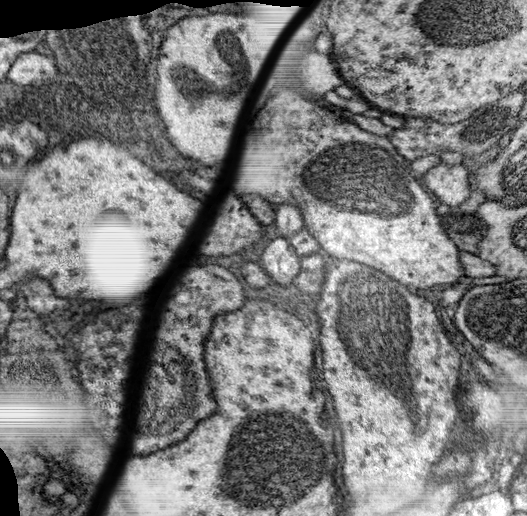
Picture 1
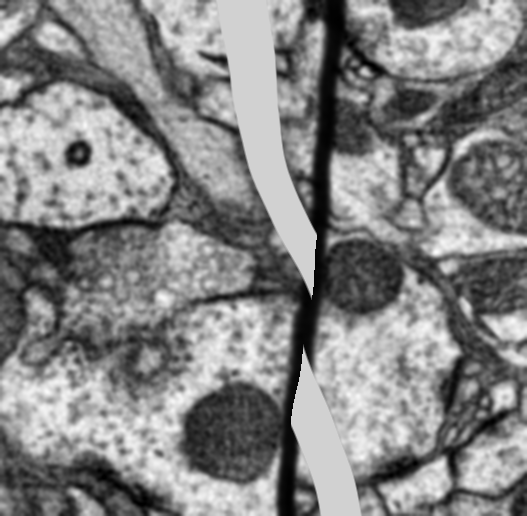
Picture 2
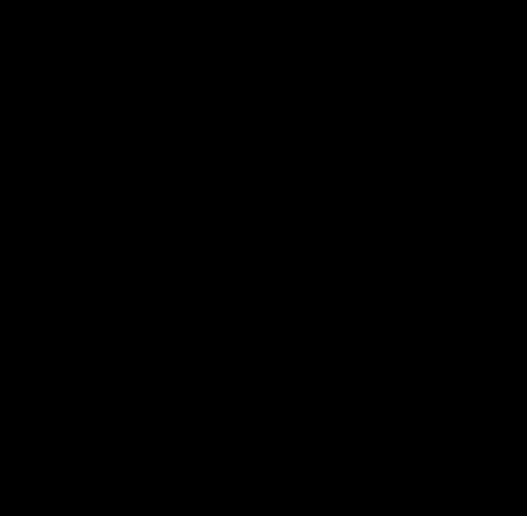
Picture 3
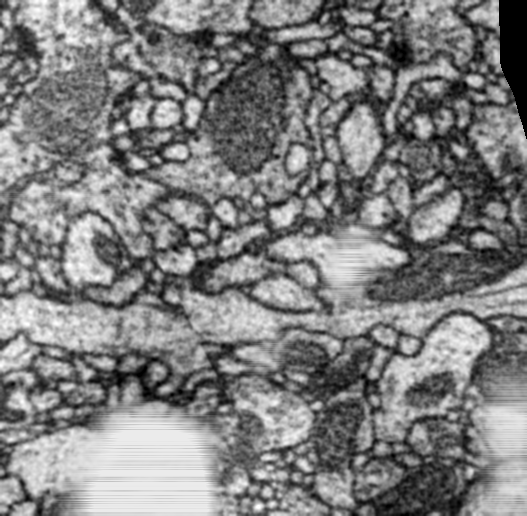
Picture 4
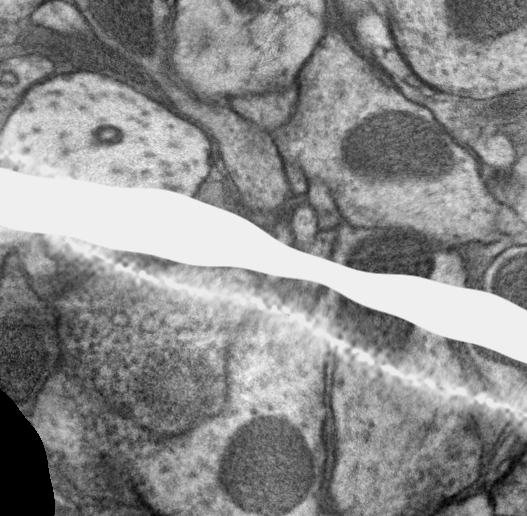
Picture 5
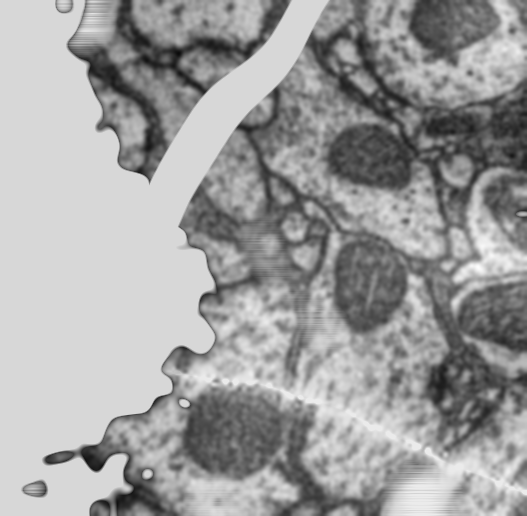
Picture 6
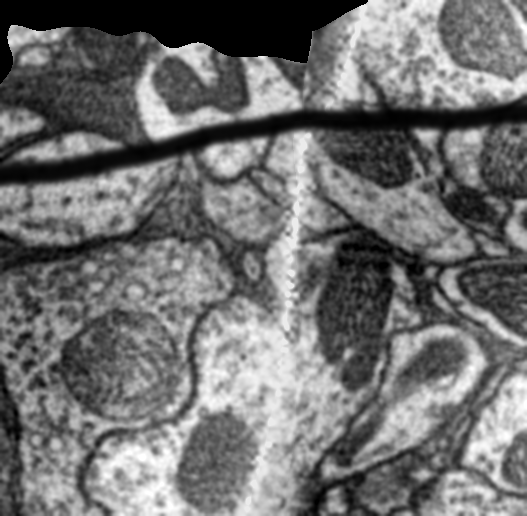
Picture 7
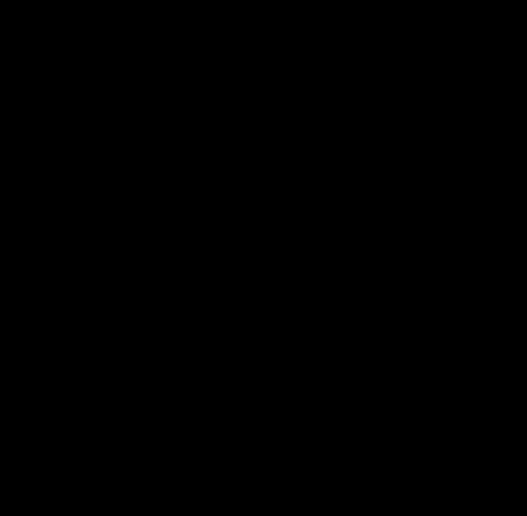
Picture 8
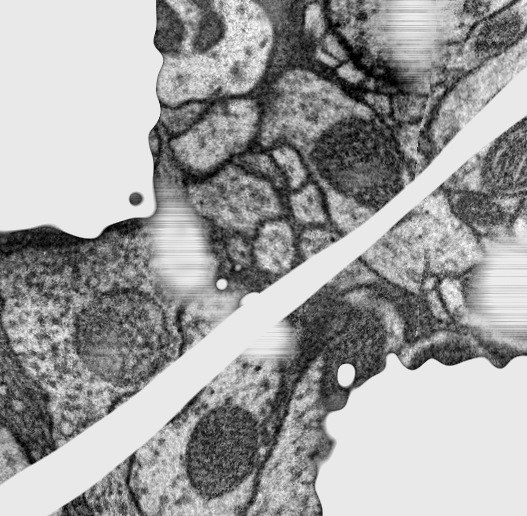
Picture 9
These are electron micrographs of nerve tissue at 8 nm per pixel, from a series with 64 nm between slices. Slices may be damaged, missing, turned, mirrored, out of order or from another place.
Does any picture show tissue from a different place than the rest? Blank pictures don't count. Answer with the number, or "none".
4

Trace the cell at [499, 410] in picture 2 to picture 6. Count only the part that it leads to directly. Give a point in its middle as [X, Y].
[491, 395]

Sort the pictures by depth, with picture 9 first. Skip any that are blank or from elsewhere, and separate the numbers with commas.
9, 7, 1, 5, 6, 2

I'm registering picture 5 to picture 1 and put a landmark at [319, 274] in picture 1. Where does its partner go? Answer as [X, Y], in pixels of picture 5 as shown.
[335, 245]

